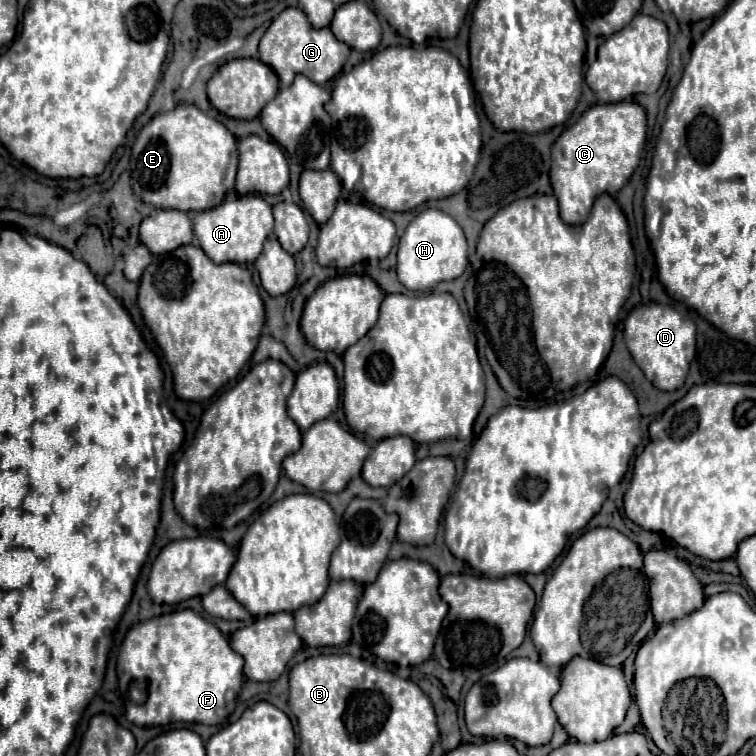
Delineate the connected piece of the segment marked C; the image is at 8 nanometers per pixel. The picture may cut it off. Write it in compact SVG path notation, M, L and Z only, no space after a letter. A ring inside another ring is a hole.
M634 100L616 104L596 104L580 120L564 130L552 146L550 184L560 204L560 218L566 224L582 224L588 218L592 202L600 194L614 196L640 164L642 144L646 140L646 112Z

